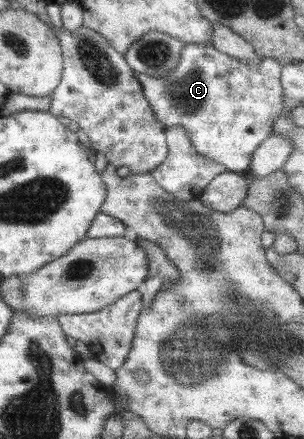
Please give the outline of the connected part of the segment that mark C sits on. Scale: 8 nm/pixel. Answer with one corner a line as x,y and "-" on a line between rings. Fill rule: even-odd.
188,44
182,49
178,66
164,76
137,74
144,96
155,117
166,128
184,127
198,154
224,165
226,171
243,173
248,170
253,152
258,145
271,136
271,126
281,115
283,88
281,65
274,59
263,60
257,67
229,57
211,44

